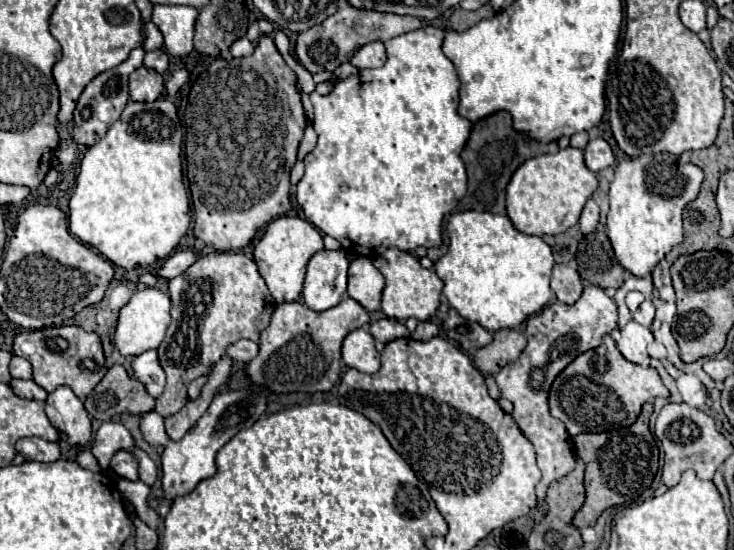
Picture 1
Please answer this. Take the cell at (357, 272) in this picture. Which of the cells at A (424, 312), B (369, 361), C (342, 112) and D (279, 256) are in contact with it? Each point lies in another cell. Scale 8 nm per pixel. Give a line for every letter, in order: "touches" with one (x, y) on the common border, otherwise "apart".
A: touches (384, 283)
B: apart
C: touches (363, 256)
D: apart

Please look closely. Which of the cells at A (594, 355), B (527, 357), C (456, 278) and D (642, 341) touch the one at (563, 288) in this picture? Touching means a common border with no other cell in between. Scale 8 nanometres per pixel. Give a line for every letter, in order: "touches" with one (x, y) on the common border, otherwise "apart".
A: apart
B: touches (572, 303)
C: touches (550, 282)
D: apart

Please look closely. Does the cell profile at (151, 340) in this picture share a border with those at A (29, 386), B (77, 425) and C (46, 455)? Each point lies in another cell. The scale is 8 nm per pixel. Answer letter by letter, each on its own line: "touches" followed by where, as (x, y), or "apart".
A: apart
B: apart
C: apart

